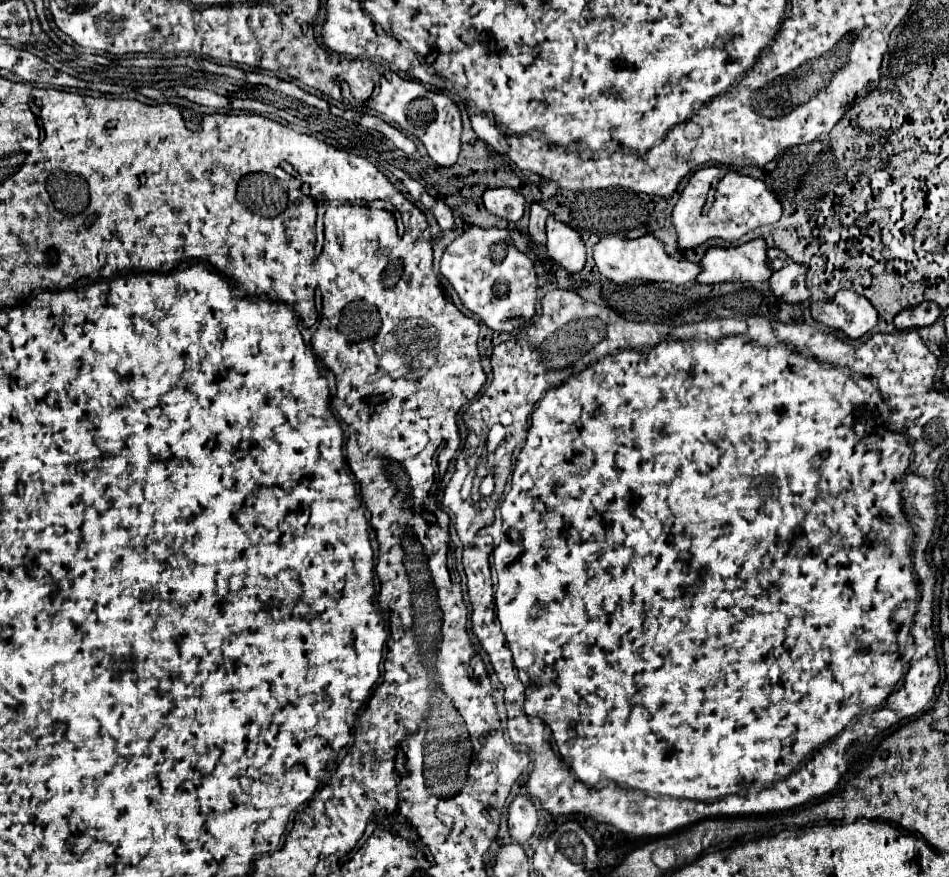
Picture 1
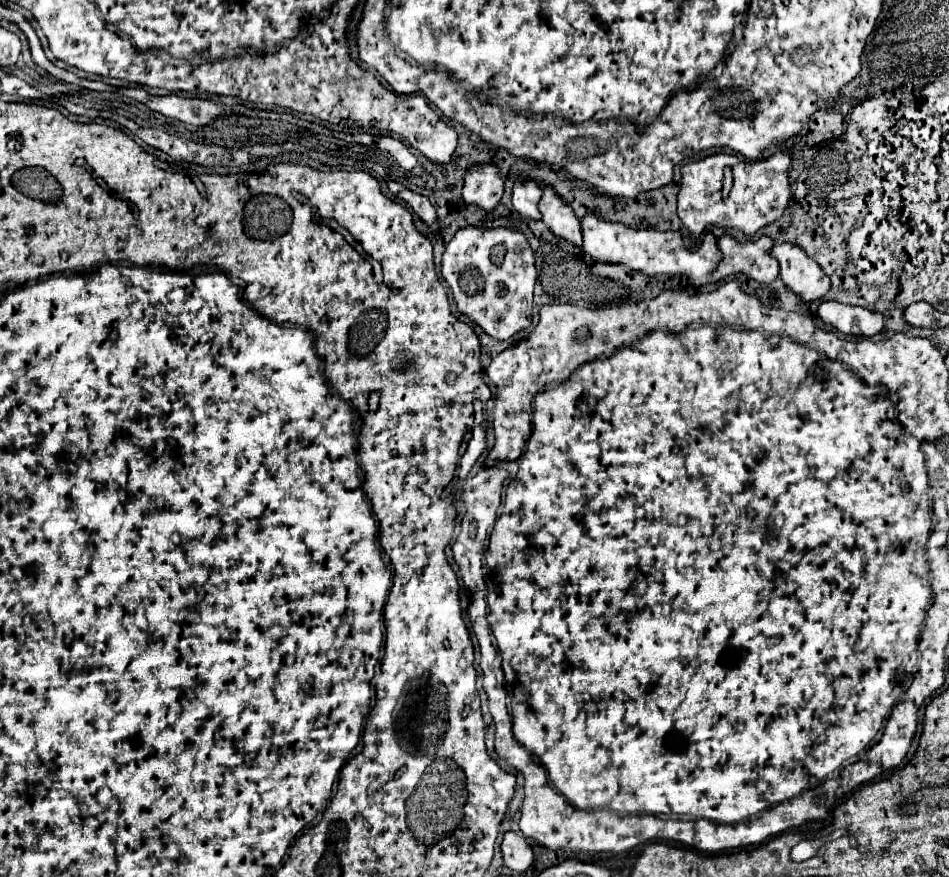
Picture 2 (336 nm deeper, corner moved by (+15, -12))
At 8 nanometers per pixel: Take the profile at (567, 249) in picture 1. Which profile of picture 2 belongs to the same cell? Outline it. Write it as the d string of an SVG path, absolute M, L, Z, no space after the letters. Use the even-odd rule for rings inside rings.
M544 188L538 208L542 214L542 222L552 230L554 236L574 246L582 246L580 220L574 216L574 210L568 208L552 188Z

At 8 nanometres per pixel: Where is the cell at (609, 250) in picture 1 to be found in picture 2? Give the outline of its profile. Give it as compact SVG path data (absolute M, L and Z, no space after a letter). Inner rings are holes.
M592 214L582 218L582 234L584 234L582 250L598 262L620 264L620 266L630 268L632 272L642 272L646 276L660 276L660 274L682 276L696 288L710 282L708 274L716 266L716 262L720 262L720 250L716 246L716 238L712 234L704 236L704 244L688 250L680 232L634 230L626 224L598 220Z

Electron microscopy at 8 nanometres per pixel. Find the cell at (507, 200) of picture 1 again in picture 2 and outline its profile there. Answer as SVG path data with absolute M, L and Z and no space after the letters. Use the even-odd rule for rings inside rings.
M478 164L466 172L462 198L466 204L474 204L486 212L492 212L504 192L504 182L498 176L498 168L492 164Z

